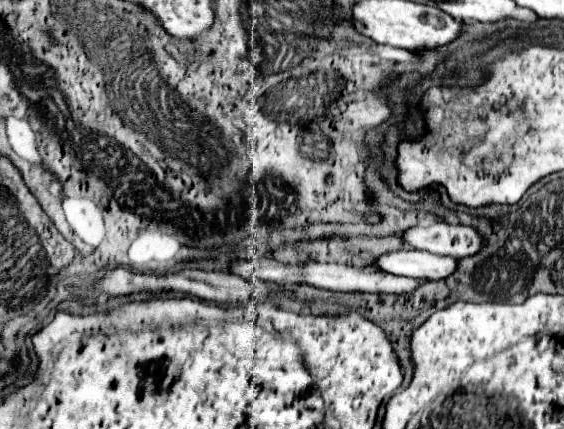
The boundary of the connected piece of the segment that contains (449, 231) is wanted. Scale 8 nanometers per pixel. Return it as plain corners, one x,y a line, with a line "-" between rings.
445,222
413,226
405,232
405,238
415,250
447,254
457,260
475,256
487,244
483,234
473,226
449,226

